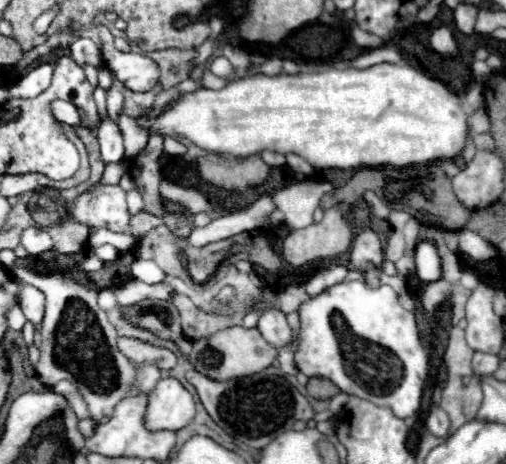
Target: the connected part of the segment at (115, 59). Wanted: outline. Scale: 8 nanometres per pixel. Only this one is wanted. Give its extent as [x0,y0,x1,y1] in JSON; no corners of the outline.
[97,26,159,92]

